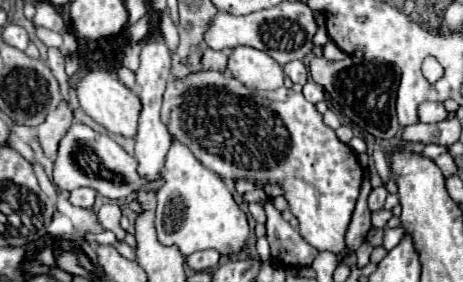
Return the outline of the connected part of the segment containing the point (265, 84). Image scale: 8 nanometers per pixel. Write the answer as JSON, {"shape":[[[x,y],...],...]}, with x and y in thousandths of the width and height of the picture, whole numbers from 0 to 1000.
{"shape":[[[508,167],[495,195],[490,245],[538,316],[598,316],[611,309],[607,230],[568,181],[546,167]]]}

